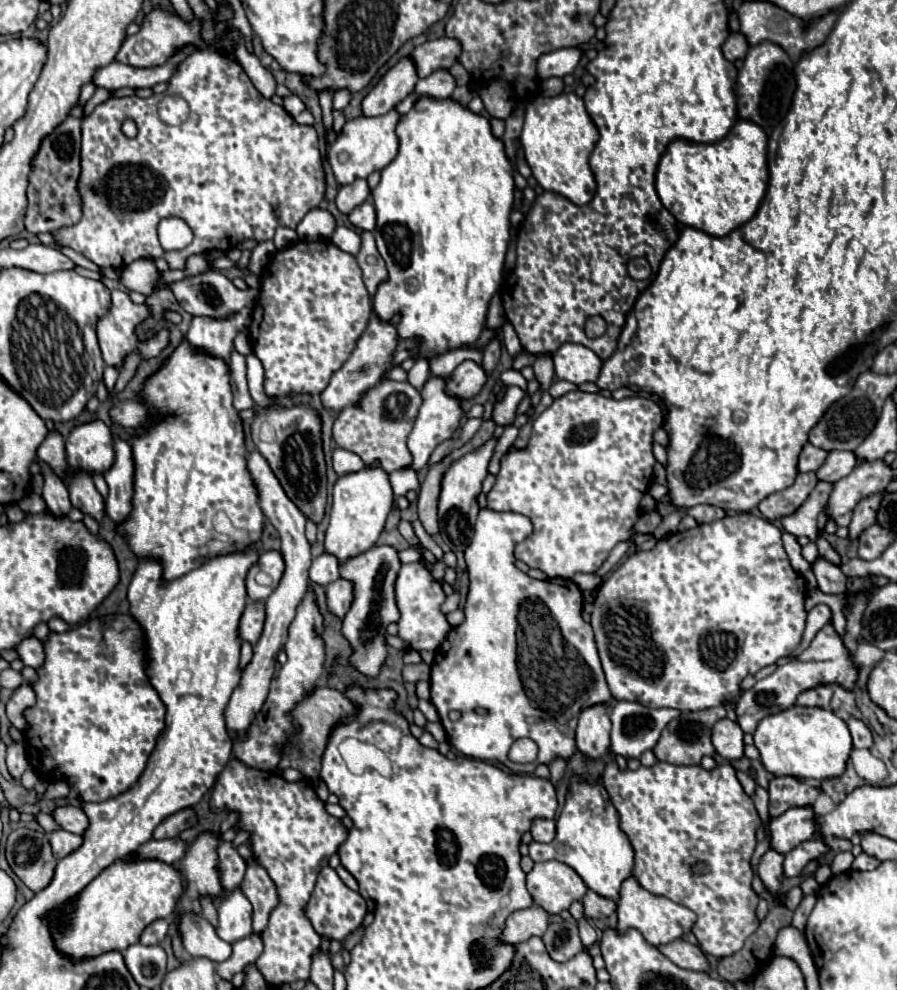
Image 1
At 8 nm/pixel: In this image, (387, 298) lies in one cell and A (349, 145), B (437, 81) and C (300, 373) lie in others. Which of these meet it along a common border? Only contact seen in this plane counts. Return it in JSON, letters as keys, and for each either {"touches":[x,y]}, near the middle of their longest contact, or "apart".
{"A":{"touches":[398,144]},"B":{"touches":[435,97]},"C":{"touches":[372,305]}}

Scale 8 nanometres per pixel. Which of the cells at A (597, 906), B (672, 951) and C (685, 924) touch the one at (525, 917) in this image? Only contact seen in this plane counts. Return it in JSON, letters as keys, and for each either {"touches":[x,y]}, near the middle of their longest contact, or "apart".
{"A":"apart","B":"apart","C":"apart"}

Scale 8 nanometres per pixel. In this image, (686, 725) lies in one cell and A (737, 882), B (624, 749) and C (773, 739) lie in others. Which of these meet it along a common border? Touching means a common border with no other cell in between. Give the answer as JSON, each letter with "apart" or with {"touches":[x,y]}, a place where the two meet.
{"A":{"touches":[676,764]},"B":{"touches":[664,728]},"C":"apart"}

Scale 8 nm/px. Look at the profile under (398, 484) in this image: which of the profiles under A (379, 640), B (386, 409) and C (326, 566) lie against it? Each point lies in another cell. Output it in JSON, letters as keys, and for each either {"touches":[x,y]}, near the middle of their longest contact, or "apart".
{"A":"apart","B":{"touches":[398,469]},"C":"apart"}

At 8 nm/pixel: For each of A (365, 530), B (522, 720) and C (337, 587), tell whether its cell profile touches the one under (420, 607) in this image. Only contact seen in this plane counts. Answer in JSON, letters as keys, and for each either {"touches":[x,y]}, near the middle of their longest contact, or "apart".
{"A":"apart","B":{"touches":[444,639]},"C":"apart"}

